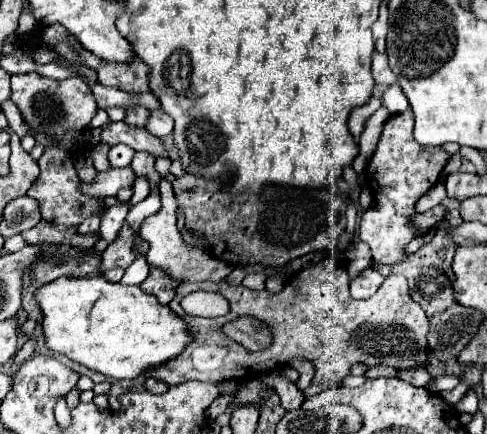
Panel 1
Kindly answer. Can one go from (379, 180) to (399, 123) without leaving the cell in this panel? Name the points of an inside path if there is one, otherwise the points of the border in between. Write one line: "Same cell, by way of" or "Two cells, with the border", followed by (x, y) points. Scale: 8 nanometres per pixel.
Same cell, by way of (385, 148), (393, 142)

